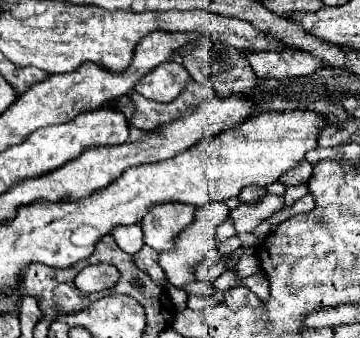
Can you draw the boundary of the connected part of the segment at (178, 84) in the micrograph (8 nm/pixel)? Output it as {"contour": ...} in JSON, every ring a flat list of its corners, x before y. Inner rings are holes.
{"contour":[[169,60,159,64,157,68,153,68,149,74,145,74,135,90,155,102,173,102,187,86,187,82,191,80,189,72,183,68,181,62]]}

